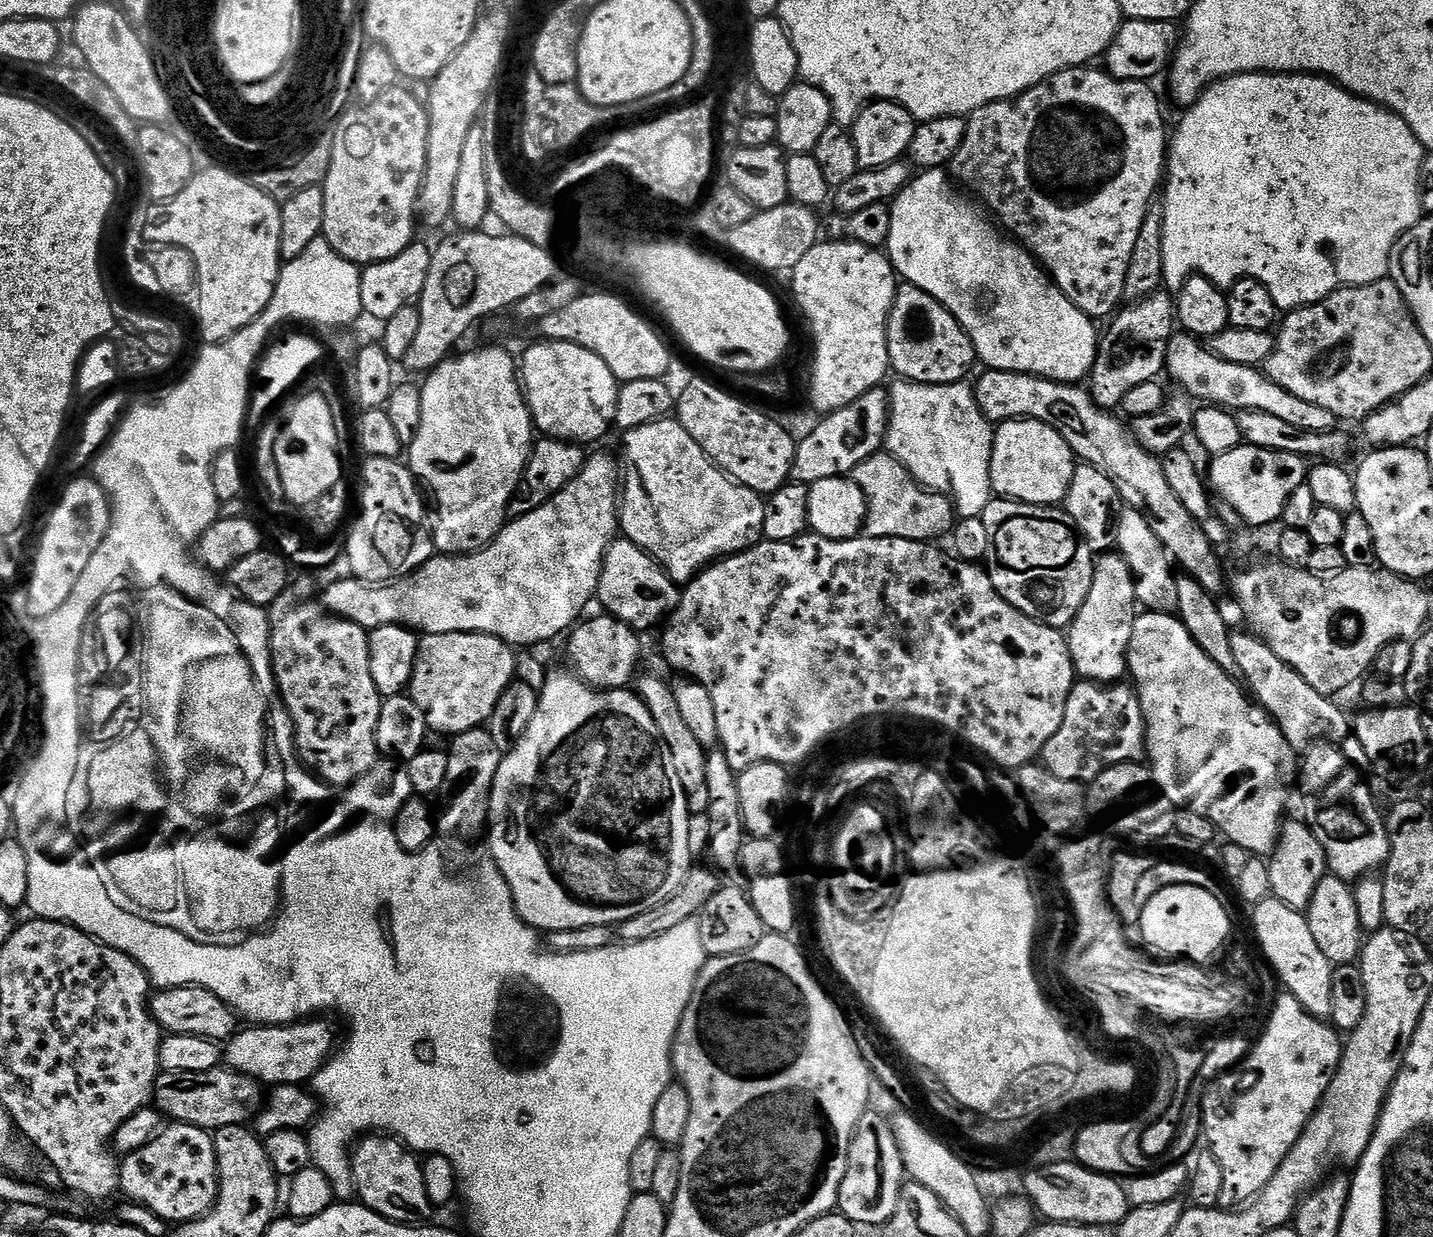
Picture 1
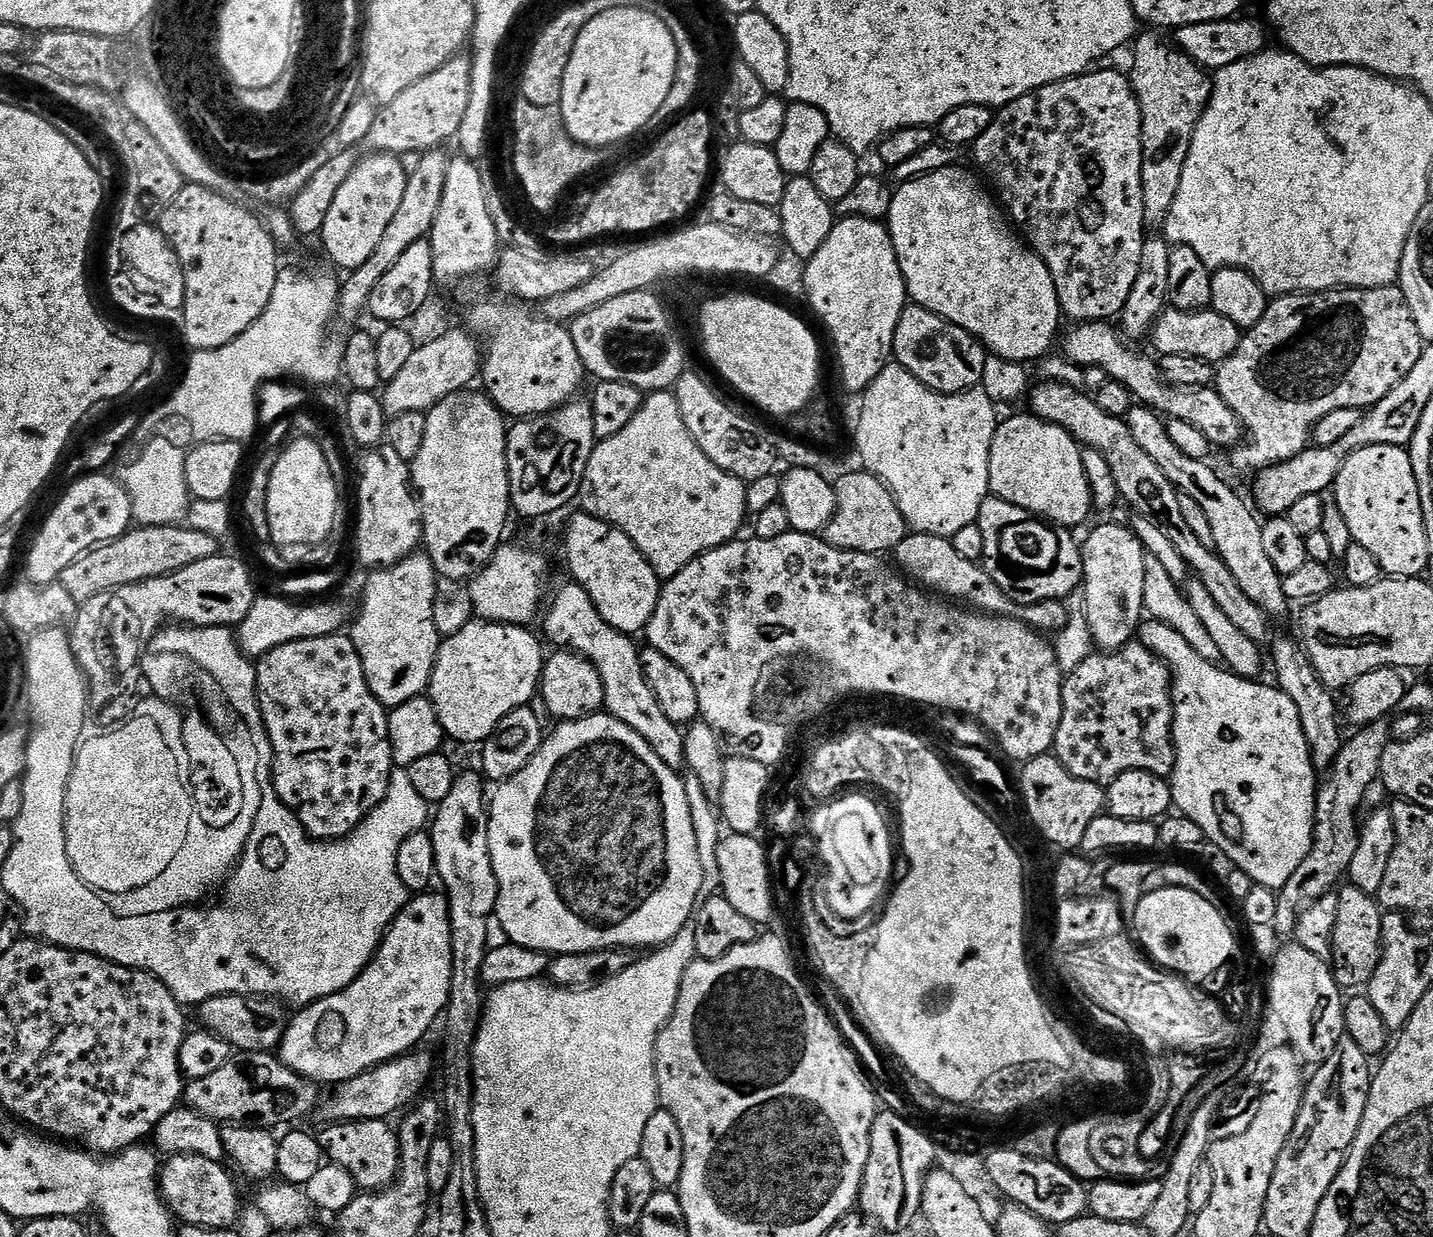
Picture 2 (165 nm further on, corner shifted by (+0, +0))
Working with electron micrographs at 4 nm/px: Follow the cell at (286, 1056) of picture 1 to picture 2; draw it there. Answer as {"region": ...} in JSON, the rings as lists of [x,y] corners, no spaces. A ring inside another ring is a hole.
{"region":[[[425,890],[419,894],[413,895],[404,908],[394,918],[391,928],[384,933],[384,940],[380,943],[380,949],[376,951],[376,955],[372,957],[372,961],[362,970],[362,974],[358,974],[358,978],[354,978],[354,982],[350,982],[350,986],[346,986],[346,990],[342,990],[338,994],[330,994],[321,1000],[315,1000],[312,1004],[301,1007],[297,1016],[293,1015],[288,1022],[288,1028],[284,1032],[284,1036],[280,1039],[280,1047],[278,1055],[280,1061],[286,1066],[290,1066],[292,1070],[307,1077],[308,1080],[317,1082],[319,1085],[335,1086],[353,1080],[358,1074],[362,1074],[371,1068],[377,1068],[380,1064],[385,1064],[387,1060],[394,1060],[397,1056],[403,1056],[415,1049],[416,1044],[432,1027],[436,1024],[436,1019],[445,1015],[448,1007],[448,999],[450,998],[450,982],[452,981],[452,927],[450,926],[450,906],[448,905],[447,896],[439,891]]]}

